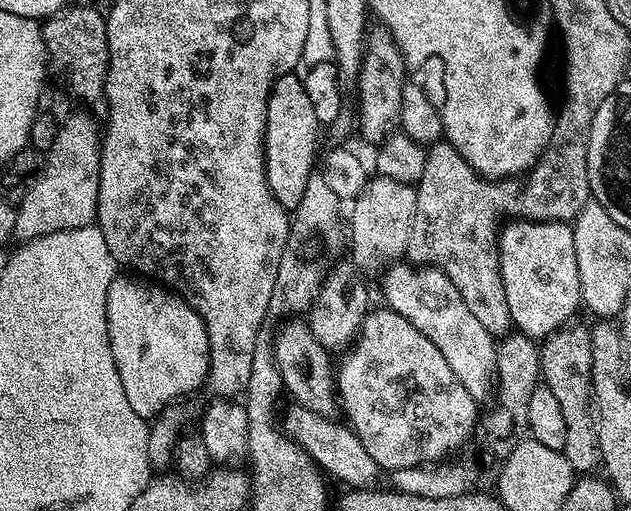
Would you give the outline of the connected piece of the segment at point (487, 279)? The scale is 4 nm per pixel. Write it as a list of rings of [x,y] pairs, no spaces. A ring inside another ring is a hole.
[[[441,141],[430,149],[433,165],[422,169],[422,177],[415,184],[416,208],[407,258],[413,264],[431,265],[441,270],[457,286],[479,324],[493,337],[503,337],[509,334],[513,322],[500,276],[498,224],[503,211],[509,211],[512,217],[524,217],[520,203],[524,184],[509,182],[512,184],[507,195],[500,191],[497,182],[488,182],[473,168],[452,143]]]

